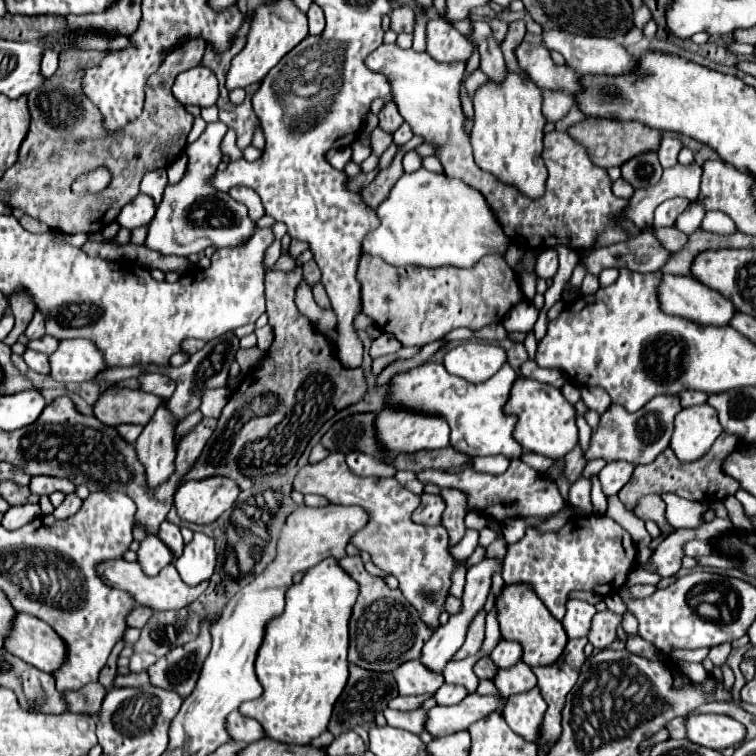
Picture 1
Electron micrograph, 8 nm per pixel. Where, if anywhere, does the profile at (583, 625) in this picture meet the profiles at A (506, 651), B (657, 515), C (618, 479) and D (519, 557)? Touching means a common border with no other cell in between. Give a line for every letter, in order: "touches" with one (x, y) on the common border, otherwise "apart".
A: apart
B: apart
C: apart
D: touches (565, 609)

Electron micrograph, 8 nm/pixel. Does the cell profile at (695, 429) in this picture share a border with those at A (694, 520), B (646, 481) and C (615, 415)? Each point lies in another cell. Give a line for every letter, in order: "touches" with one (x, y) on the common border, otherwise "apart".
A: apart
B: touches (695, 458)
C: touches (673, 426)

